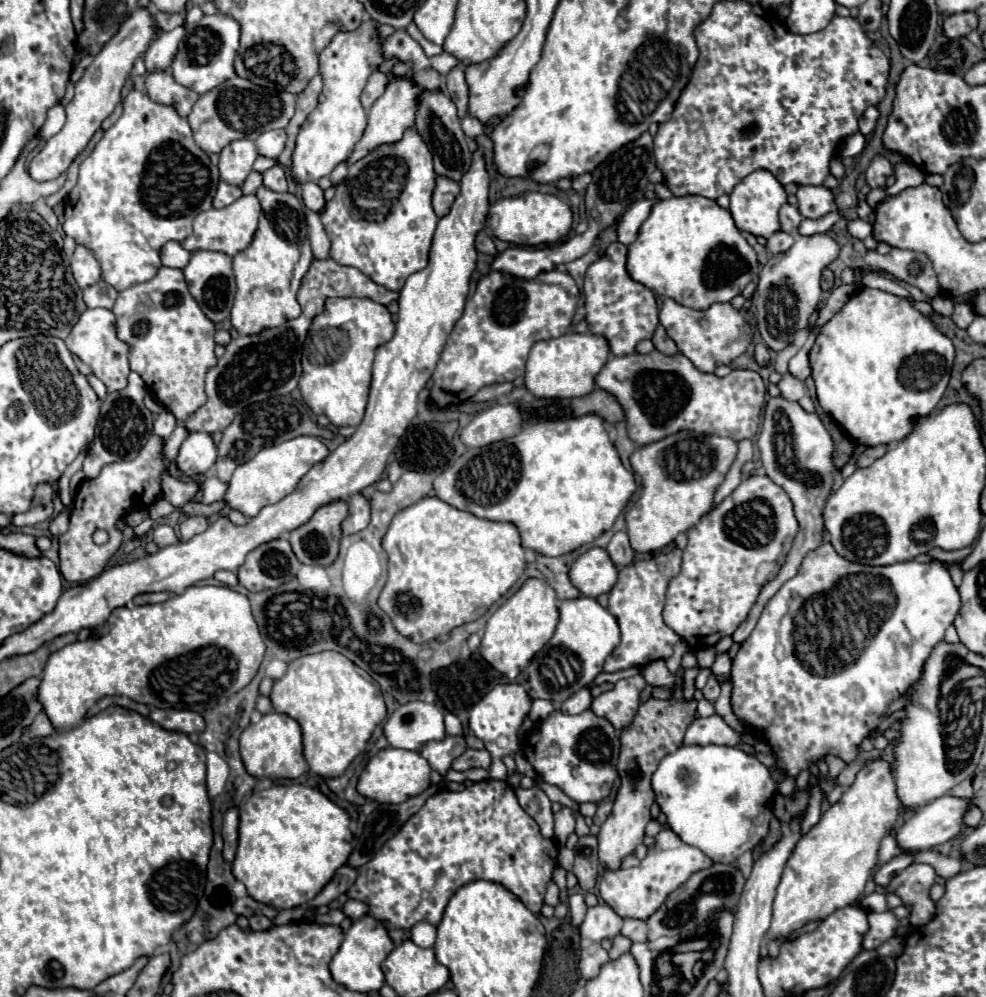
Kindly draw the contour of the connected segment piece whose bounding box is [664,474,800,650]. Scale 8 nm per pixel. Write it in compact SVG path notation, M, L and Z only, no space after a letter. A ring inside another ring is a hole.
M752 474L714 510L710 510L696 526L688 530L688 546L682 552L682 570L672 578L666 592L664 622L694 650L710 648L746 620L756 604L760 590L776 578L786 561L793 540L800 530L788 494L766 474Z

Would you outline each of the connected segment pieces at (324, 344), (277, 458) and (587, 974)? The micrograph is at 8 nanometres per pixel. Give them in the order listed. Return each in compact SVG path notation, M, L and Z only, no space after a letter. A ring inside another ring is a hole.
M328 298L320 316L314 318L308 338L302 350L302 378L300 392L304 402L312 408L314 414L326 414L334 426L358 426L364 418L370 378L372 378L372 362L376 348L390 342L394 336L394 322L384 304L378 304L370 298Z
M298 436L288 442L270 446L260 450L252 460L240 464L232 480L228 482L228 492L224 496L224 502L232 508L242 512L246 518L254 518L264 506L280 502L284 496L288 496L300 482L300 478L318 462L328 458L328 448L320 442L316 436Z
M592 942L592 944L586 944L586 946L582 948L578 968L580 968L580 974L582 974L586 980L590 980L590 978L594 978L594 976L600 972L600 968L602 968L606 962L608 962L608 952L606 952L600 944Z

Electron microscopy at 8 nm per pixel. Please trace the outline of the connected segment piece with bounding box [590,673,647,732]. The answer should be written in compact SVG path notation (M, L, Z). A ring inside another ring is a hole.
M641 673L621 679L612 690L602 692L592 700L590 710L600 714L612 722L612 726L620 732L632 724L640 704L640 694L647 685Z

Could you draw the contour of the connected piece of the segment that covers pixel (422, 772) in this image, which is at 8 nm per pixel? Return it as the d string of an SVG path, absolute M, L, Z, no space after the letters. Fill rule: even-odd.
M384 748L374 758L370 758L364 772L360 774L356 788L364 798L370 798L374 802L400 804L400 802L424 792L430 786L430 772L432 770L430 770L428 762L424 762L424 758L418 752Z

